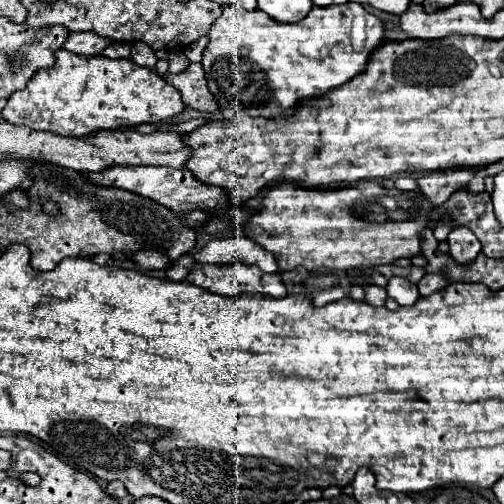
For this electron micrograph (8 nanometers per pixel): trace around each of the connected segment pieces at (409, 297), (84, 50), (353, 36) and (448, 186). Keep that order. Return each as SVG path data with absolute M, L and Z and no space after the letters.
M393 276L393 278L389 278L385 290L387 290L387 296L393 298L395 302L399 302L401 306L409 306L409 304L413 304L413 302L417 300L417 296L419 296L417 286L411 284L409 280L401 278L401 276Z
M71 32L69 40L63 44L63 48L71 50L75 54L93 56L93 54L101 54L109 44L111 44L111 40L105 40L103 36L95 36L91 32Z
M355 2L313 8L295 24L271 20L261 10L225 4L223 14L209 30L209 44L203 50L201 64L207 86L221 108L273 118L279 114L279 106L293 110L295 104L323 96L327 90L361 74L381 38L381 20Z
M461 168L461 170L441 170L441 172L427 172L417 176L419 182L419 190L437 206L445 204L445 200L449 200L449 196L453 192L457 192L457 188L467 186L473 178L475 178L477 170L469 170L469 168Z

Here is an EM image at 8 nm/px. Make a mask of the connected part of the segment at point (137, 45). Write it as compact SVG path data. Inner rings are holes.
M133 42L133 44L131 44L131 60L133 60L135 64L151 66L151 68L155 68L155 62L157 62L151 46L147 46L145 42Z

